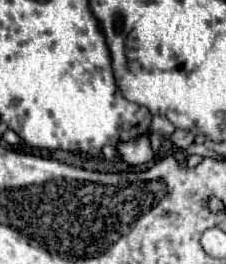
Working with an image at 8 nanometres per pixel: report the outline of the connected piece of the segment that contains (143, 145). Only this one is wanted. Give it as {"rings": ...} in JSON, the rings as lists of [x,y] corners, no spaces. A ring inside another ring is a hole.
{"rings":[[[148,135],[136,137],[136,139],[126,141],[126,143],[120,143],[118,151],[120,151],[122,159],[126,163],[130,163],[130,165],[146,165],[146,163],[150,163],[154,159],[154,151],[150,147]]]}

